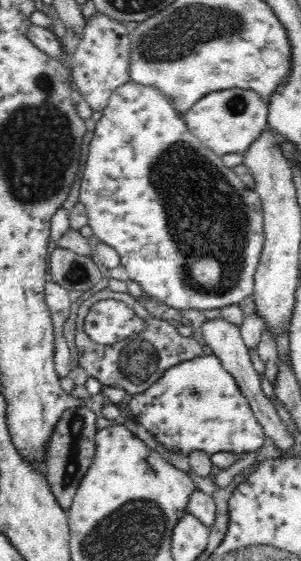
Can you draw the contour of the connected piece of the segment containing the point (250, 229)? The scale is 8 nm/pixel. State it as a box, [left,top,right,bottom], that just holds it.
[79,81,265,310]

